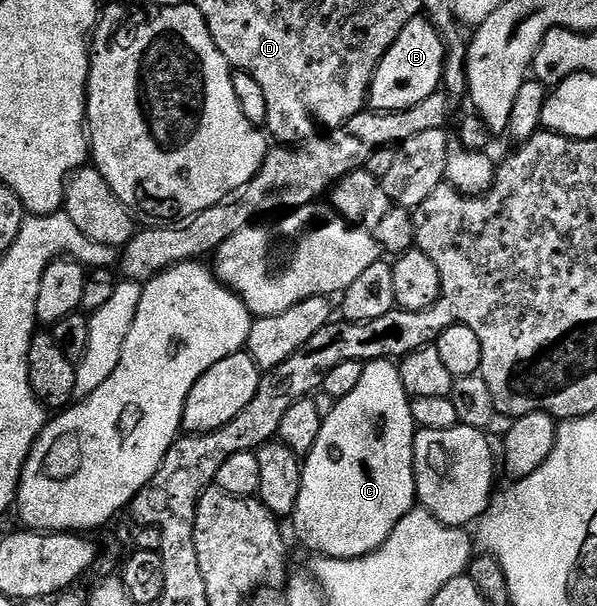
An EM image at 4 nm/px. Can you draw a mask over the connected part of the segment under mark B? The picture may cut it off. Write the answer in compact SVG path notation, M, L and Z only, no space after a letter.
M418 17L407 21L403 33L387 49L387 53L379 61L379 65L373 74L373 84L369 87L368 110L380 111L402 111L411 109L419 105L419 101L427 101L427 97L438 94L445 78L445 43L441 40L441 35L433 27L432 23L424 17Z

